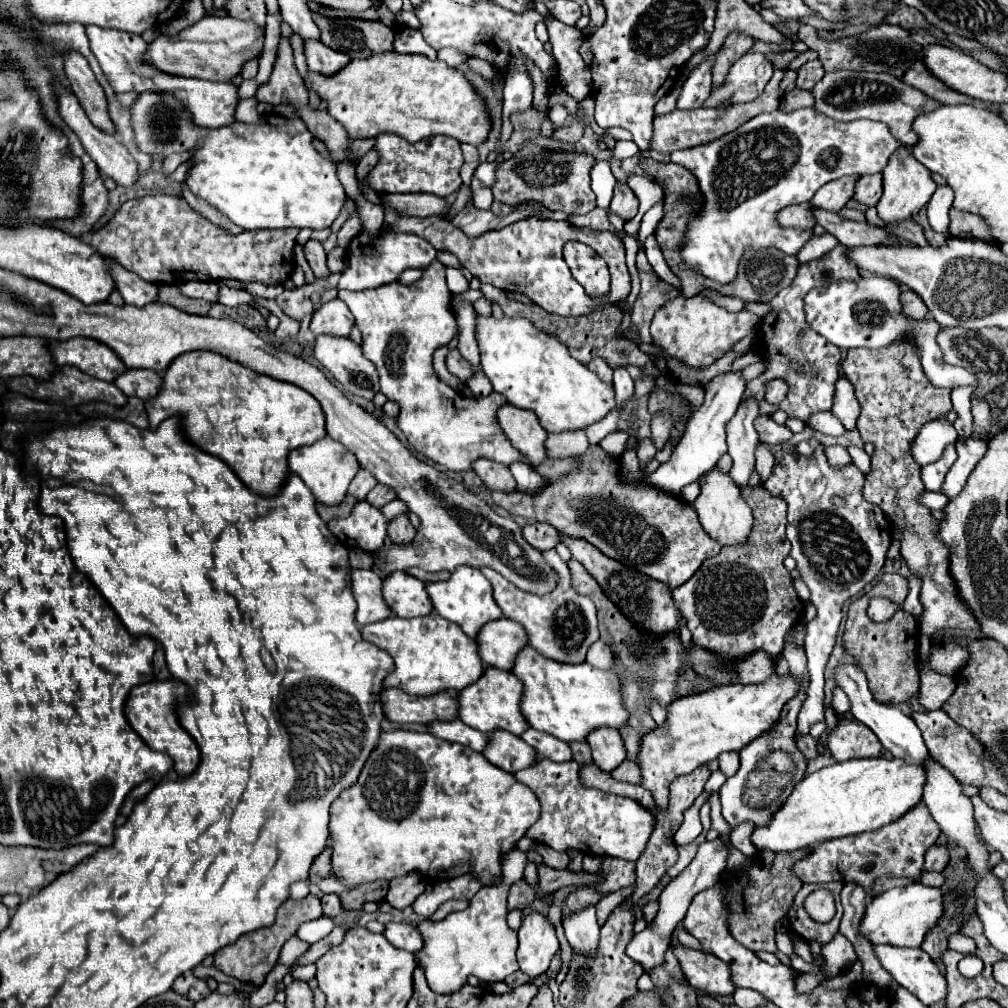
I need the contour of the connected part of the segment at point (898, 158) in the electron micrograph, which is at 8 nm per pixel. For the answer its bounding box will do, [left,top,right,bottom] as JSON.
[876,148,936,222]

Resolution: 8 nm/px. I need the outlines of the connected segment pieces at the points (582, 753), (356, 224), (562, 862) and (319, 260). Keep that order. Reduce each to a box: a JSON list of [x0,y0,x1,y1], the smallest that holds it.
[[570,742,592,764],[338,212,360,248],[532,844,568,868],[304,240,328,278]]

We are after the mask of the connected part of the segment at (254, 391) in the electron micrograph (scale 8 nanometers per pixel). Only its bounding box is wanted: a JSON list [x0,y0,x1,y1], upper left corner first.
[144,352,326,496]

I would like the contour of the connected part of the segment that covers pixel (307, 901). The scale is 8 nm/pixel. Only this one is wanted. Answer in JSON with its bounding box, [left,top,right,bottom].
[214,894,322,984]

